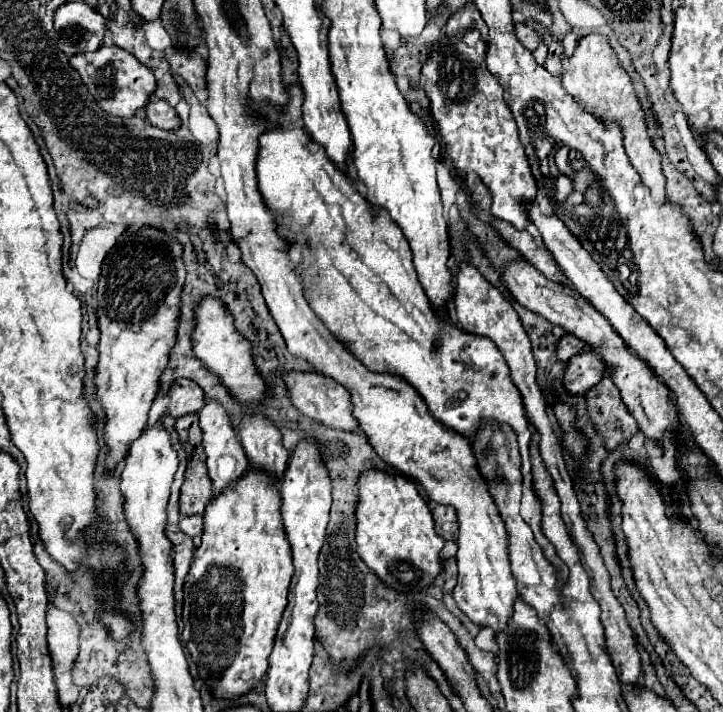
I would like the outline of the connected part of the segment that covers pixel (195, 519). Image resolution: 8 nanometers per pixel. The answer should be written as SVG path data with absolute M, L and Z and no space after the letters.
M201 515L181 517L181 521L179 521L179 529L181 529L185 535L189 535L189 537L203 535L203 519L201 519Z

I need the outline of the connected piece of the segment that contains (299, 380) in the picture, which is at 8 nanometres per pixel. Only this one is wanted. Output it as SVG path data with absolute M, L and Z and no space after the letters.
M287 371L287 375L283 375L283 381L287 385L287 395L291 403L297 407L299 413L315 421L323 421L333 429L359 433L359 427L355 427L355 417L351 415L351 395L347 395L347 389L339 387L339 383L335 383L331 377L325 377L323 373L317 373L317 371L313 373Z

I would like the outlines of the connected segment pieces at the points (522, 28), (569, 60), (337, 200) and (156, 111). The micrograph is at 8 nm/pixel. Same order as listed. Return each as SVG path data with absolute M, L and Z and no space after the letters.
M517 23L517 37L519 37L519 41L521 41L529 51L537 51L539 63L545 63L545 59L547 59L547 47L545 47L541 35L539 35L533 27L529 27L529 25L525 25L525 23Z
M589 33L581 37L577 41L575 51L571 55L563 55L561 63L563 63L563 77L561 77L563 87L577 99L577 103L589 107L589 111L599 115L603 121L617 121L621 125L629 161L641 175L643 183L651 189L655 203L661 205L665 201L665 177L661 171L661 155L655 151L653 141L647 135L645 113L641 109L633 83L623 65L619 63L613 47L609 45L607 35Z
M273 129L273 131L267 131L267 133L263 133L263 135L259 137L257 179L259 179L259 189L261 189L261 195L263 195L263 199L265 199L267 207L269 207L269 211L275 213L275 215L279 217L279 231L291 241L291 251L289 251L289 255L291 255L291 259L293 259L295 263L299 263L299 273L301 273L301 275L305 277L305 281L307 281L305 293L307 293L307 299L309 299L313 311L319 313L319 319L325 321L325 325L327 325L353 353L357 353L357 357L359 357L369 369L379 371L379 373L397 373L397 375L401 375L401 377L403 377L405 381L409 381L409 383L417 389L417 393L427 401L427 407L429 407L431 415L433 415L437 421L441 421L443 425L451 427L453 431L457 431L457 433L461 433L461 435L465 435L465 437L473 435L473 433L479 429L479 423L481 423L481 421L499 421L499 423L509 423L509 425L513 427L513 431L517 433L517 439L519 439L519 451L521 451L521 459L523 459L523 469L521 469L521 471L523 471L521 517L523 517L525 523L531 527L531 531L533 531L533 535L535 535L535 541L541 545L545 557L547 557L547 559L553 563L553 567L559 571L559 587L563 587L565 581L567 581L567 567L565 567L565 563L561 563L561 559L557 557L555 549L553 549L551 543L545 539L545 535L541 535L541 527L539 527L539 523L541 523L541 503L539 503L539 499L535 497L533 485L531 485L531 455L529 455L531 429L529 429L529 421L527 421L527 417L525 417L523 399L521 399L521 393L519 393L519 389L515 387L511 375L509 375L509 367L507 367L503 355L499 355L499 349L495 347L495 343L491 343L491 339L483 339L483 337L477 337L477 335L467 335L465 331L461 331L461 329L457 329L457 327L451 327L451 325L447 323L445 317L437 315L437 313L431 309L429 301L425 299L425 291L423 291L423 287L421 287L421 283L419 283L417 271L415 271L415 267L413 267L409 243L407 243L407 239L403 237L403 233L399 231L399 227L391 221L391 217L387 217L385 211L373 209L373 207L355 191L353 181L351 181L345 173L341 173L341 171L327 159L323 147L319 147L317 143L313 143L313 141L309 139L309 135L307 135L303 129L293 129L293 131L289 131L289 129Z
M151 97L151 103L147 103L145 113L151 121L151 125L163 129L163 131L177 131L181 127L181 119L173 107L167 105L167 101Z

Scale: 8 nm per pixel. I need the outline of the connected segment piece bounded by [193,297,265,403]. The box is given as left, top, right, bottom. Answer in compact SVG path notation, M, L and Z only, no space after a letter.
M207 297L197 307L195 317L197 327L193 333L193 351L197 353L197 357L203 361L203 365L207 365L207 369L217 373L219 381L223 381L231 395L237 397L241 403L259 403L265 393L265 383L259 379L259 373L255 371L247 341L235 331L231 313L227 313L219 299Z

